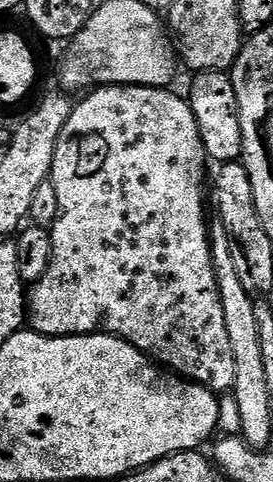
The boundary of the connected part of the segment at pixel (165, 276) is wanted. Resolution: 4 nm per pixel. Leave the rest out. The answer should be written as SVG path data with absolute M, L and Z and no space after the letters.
M100 85L98 88L92 89L84 102L76 101L74 103L69 120L65 124L65 128L61 128L61 136L57 140L57 152L53 156L53 168L51 169L50 181L53 188L57 188L57 204L59 205L59 218L54 226L50 227L51 239L53 240L53 260L49 264L49 268L45 272L45 276L41 276L41 280L34 283L29 290L29 322L35 331L39 334L47 334L51 338L69 338L73 334L113 334L116 338L125 338L128 342L144 352L150 352L156 363L162 364L164 367L170 368L174 373L192 381L202 382L204 386L208 386L210 390L216 392L230 391L235 385L235 377L237 376L237 368L235 367L235 357L233 356L233 348L230 344L229 328L226 327L225 312L221 296L219 295L219 284L215 279L215 261L211 259L211 236L209 233L209 221L207 222L207 202L203 199L203 185L208 185L209 170L207 174L207 166L209 167L209 159L203 141L201 140L201 132L197 128L197 120L193 116L193 108L190 101L186 97L183 98L179 94L174 94L174 89L159 89L151 86L138 85Z

